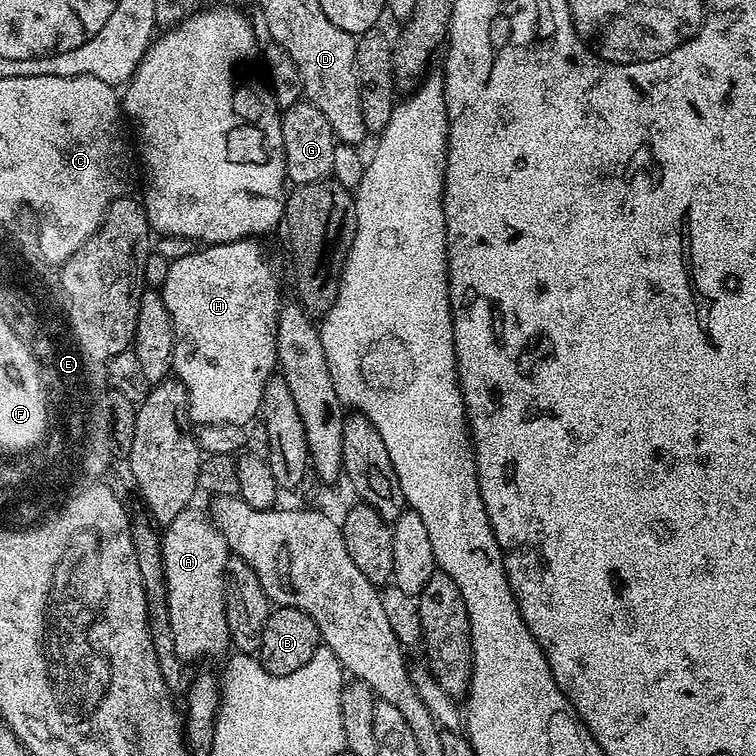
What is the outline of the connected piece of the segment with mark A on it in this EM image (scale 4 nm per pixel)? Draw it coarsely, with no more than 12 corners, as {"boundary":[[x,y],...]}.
{"boundary":[[189,506],[160,548],[174,650],[230,648],[228,539]]}

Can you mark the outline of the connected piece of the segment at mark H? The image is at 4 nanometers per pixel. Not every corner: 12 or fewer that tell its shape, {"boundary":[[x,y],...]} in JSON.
{"boundary":[[259,239],[171,261],[172,372],[197,425],[248,426],[277,371]]}

